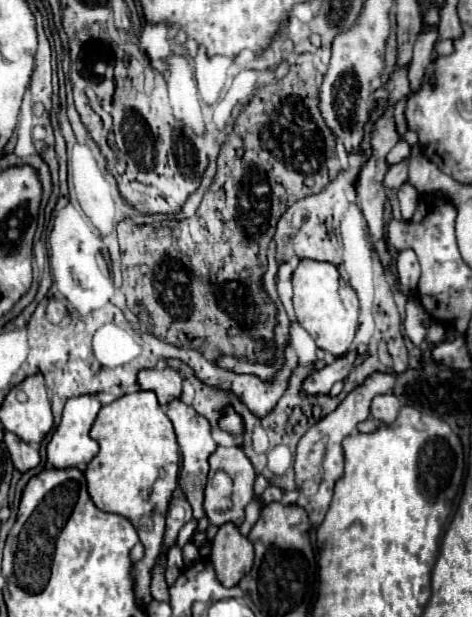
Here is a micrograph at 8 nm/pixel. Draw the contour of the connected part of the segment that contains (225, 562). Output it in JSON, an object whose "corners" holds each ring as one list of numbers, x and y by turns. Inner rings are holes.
{"corners":[[226,523,218,529,212,541,210,561,216,577,224,587,234,587,252,569,254,549,246,537,240,535,238,527]]}

